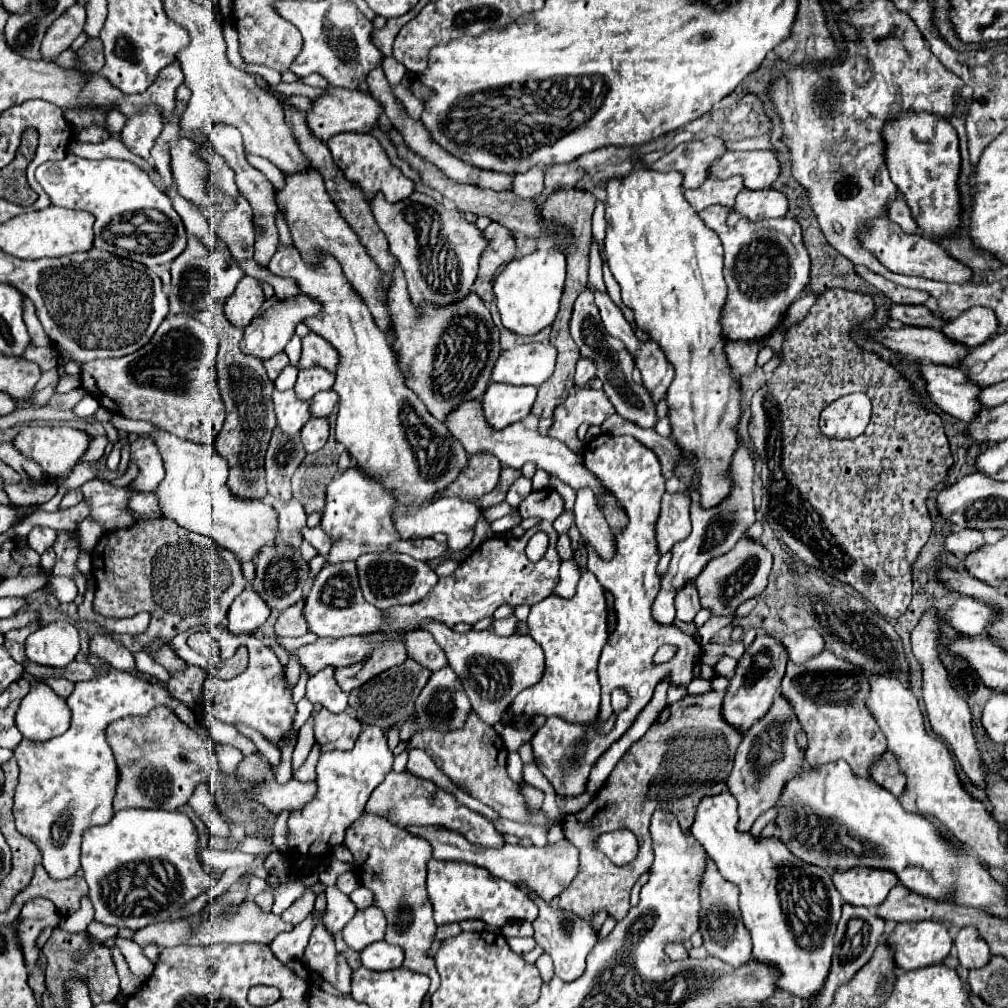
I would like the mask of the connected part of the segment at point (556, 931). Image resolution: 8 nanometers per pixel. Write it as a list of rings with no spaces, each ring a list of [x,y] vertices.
[[[521,885],[521,891],[527,893],[535,901],[535,905],[539,905],[539,917],[533,921],[537,945],[541,945],[543,951],[551,955],[553,965],[555,965],[555,975],[559,979],[575,981],[585,971],[585,957],[593,949],[593,945],[597,943],[599,931],[593,929],[593,921],[591,919],[583,919],[583,917],[577,917],[577,915],[573,915],[569,911],[553,907],[551,903],[543,901],[541,897],[537,897],[537,893],[533,893],[529,887],[525,889],[525,885]]]

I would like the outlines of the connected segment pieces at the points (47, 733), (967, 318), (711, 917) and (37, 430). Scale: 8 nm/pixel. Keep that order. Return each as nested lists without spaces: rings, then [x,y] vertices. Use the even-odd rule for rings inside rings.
[[[33,683],[17,709],[15,725],[25,739],[47,741],[63,735],[69,729],[69,719],[71,711],[67,701],[49,685]]]
[[[973,307],[961,313],[957,319],[951,319],[949,325],[943,327],[943,333],[957,343],[967,347],[979,347],[999,331],[999,321],[993,309],[987,307]]]
[[[709,861],[707,869],[705,869],[703,883],[701,883],[699,931],[703,935],[703,947],[707,949],[707,953],[717,957],[717,959],[727,961],[733,967],[741,967],[753,959],[751,957],[751,937],[749,937],[749,931],[745,929],[745,925],[741,921],[737,897],[739,897],[739,889],[733,883],[725,881],[721,877],[721,873],[717,871],[717,867],[713,865],[713,861]]]
[[[25,425],[19,429],[19,433],[15,435],[13,447],[25,455],[27,459],[33,459],[45,477],[49,479],[57,479],[57,477],[67,477],[73,467],[81,461],[81,457],[85,455],[87,447],[91,443],[91,437],[85,431],[79,429],[71,429],[71,427],[35,427],[35,425]]]

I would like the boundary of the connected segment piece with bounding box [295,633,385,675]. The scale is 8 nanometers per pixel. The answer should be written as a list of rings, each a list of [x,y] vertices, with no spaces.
[[[383,633],[349,635],[341,639],[317,639],[311,645],[299,647],[295,655],[299,657],[301,665],[309,671],[309,675],[315,675],[327,665],[347,667],[357,661],[363,661],[365,657],[369,657],[373,649],[381,645],[383,639],[385,639]]]

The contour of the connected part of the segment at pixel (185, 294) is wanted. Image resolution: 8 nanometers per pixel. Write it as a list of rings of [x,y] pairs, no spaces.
[[[187,235],[185,251],[171,261],[171,291],[169,291],[169,309],[171,313],[193,315],[205,309],[211,301],[227,299],[237,283],[245,277],[245,271],[237,267],[235,257],[231,255],[227,243],[217,239],[215,247],[207,247],[195,235]]]

